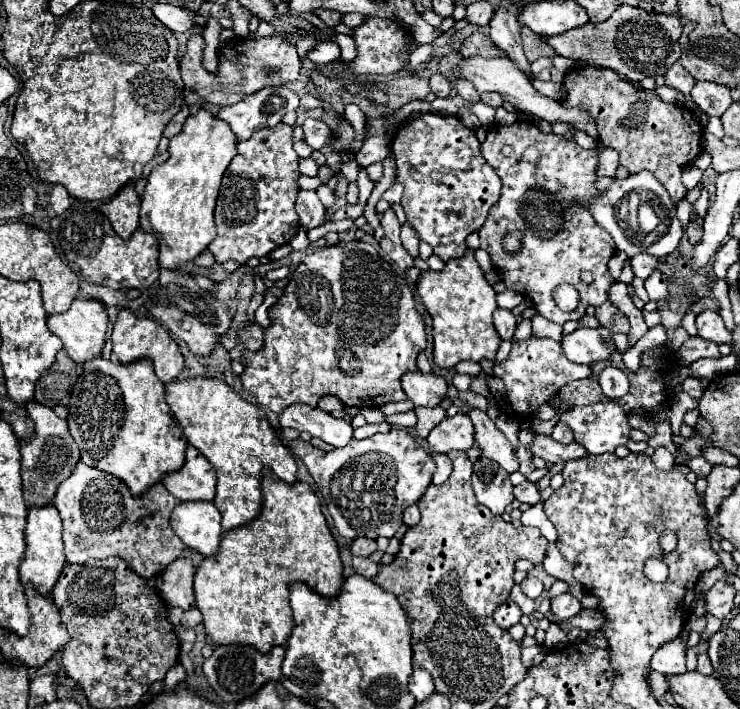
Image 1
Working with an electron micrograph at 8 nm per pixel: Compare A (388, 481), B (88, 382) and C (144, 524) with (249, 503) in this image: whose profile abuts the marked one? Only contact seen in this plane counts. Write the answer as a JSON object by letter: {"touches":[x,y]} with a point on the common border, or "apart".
{"A":{"touches":[289,450]},"B":{"touches":[174,416]},"C":"apart"}

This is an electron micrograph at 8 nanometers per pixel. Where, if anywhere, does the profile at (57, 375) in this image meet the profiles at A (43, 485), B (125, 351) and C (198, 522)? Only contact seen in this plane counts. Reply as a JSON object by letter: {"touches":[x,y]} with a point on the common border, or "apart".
{"A":{"touches":[43,404]},"B":"apart","C":"apart"}

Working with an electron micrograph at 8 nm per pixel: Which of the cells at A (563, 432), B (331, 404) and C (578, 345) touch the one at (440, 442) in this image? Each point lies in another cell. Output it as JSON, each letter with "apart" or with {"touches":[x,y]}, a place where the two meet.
{"A":"apart","B":"apart","C":"apart"}

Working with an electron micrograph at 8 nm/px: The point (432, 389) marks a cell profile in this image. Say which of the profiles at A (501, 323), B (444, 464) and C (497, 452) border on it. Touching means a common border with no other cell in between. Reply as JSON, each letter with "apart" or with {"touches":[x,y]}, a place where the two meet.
{"A":"apart","B":"apart","C":"apart"}

